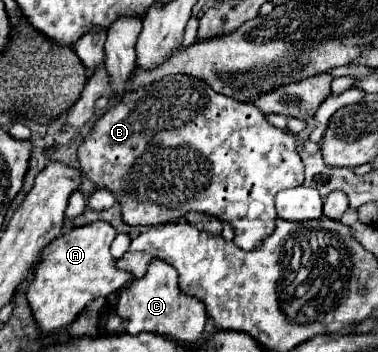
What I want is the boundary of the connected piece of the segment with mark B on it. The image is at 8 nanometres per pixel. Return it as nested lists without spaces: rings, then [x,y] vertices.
[[[186,78],[186,90],[162,90],[162,86],[150,84],[150,86],[142,86],[138,90],[128,88],[120,100],[120,104],[116,104],[110,112],[106,112],[104,116],[98,118],[94,130],[86,136],[86,140],[82,142],[80,150],[78,150],[78,164],[80,170],[84,172],[84,176],[88,180],[92,180],[98,188],[108,188],[112,190],[112,194],[118,196],[118,202],[122,206],[122,218],[128,226],[136,226],[136,228],[150,228],[150,226],[160,226],[162,222],[172,222],[176,218],[180,218],[186,212],[202,212],[202,214],[210,214],[222,222],[232,224],[234,228],[234,244],[238,244],[242,250],[256,250],[256,246],[260,246],[270,234],[272,228],[276,226],[276,208],[274,208],[274,198],[280,190],[286,188],[296,188],[302,184],[304,180],[304,164],[296,152],[298,146],[298,138],[286,130],[274,128],[272,124],[268,124],[264,120],[264,114],[260,114],[260,110],[252,104],[244,104],[244,102],[236,102],[234,98],[216,94],[212,88],[204,86],[202,82],[196,84],[192,78]]]

